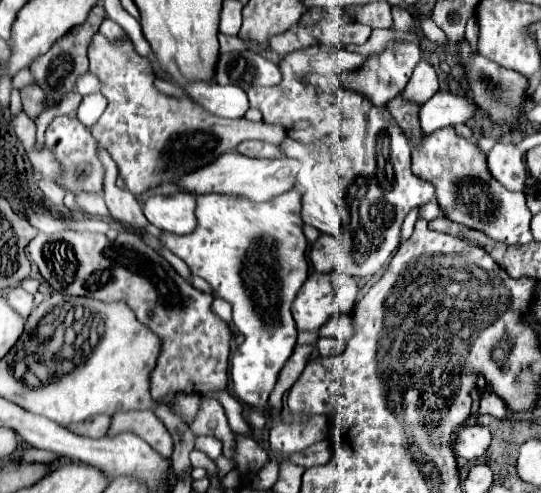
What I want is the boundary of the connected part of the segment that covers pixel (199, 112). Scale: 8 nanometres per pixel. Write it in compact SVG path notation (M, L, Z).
M96 33L88 47L88 59L90 73L100 79L100 93L108 99L104 115L90 131L108 149L120 169L120 177L136 197L160 183L170 183L174 177L212 163L222 153L236 151L238 143L246 139L280 145L288 137L282 125L254 123L246 117L216 117L190 97L170 97L156 91L154 69L146 57L136 53L128 35L110 41L102 33Z

